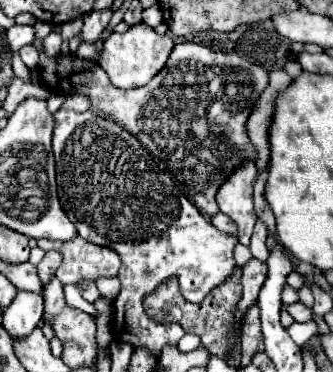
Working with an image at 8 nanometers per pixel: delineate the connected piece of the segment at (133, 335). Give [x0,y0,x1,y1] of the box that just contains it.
[53,110,237,356]

